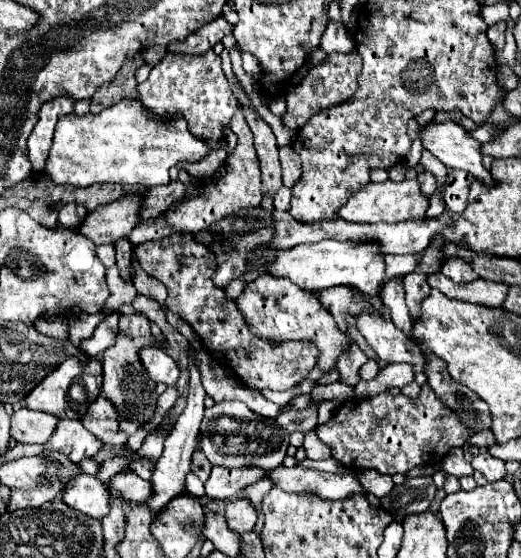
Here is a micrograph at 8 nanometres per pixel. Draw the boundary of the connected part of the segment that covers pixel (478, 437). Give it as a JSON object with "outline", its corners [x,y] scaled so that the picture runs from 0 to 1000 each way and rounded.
{"outline":[[[929,771],[929,774],[921,774],[921,778],[910,778],[910,781],[898,789],[894,803],[898,803],[902,796],[910,796],[910,799],[917,799],[917,803],[944,803],[944,799],[952,799],[956,792],[952,792],[944,771]]]}

